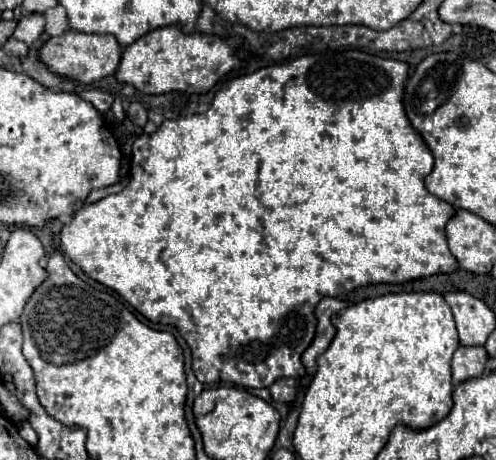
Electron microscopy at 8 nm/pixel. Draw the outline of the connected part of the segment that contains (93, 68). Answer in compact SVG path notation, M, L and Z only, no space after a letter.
M65 31L63 35L49 37L39 49L39 61L59 77L67 77L79 83L93 83L117 71L121 59L121 47L113 35L87 35L81 31Z

